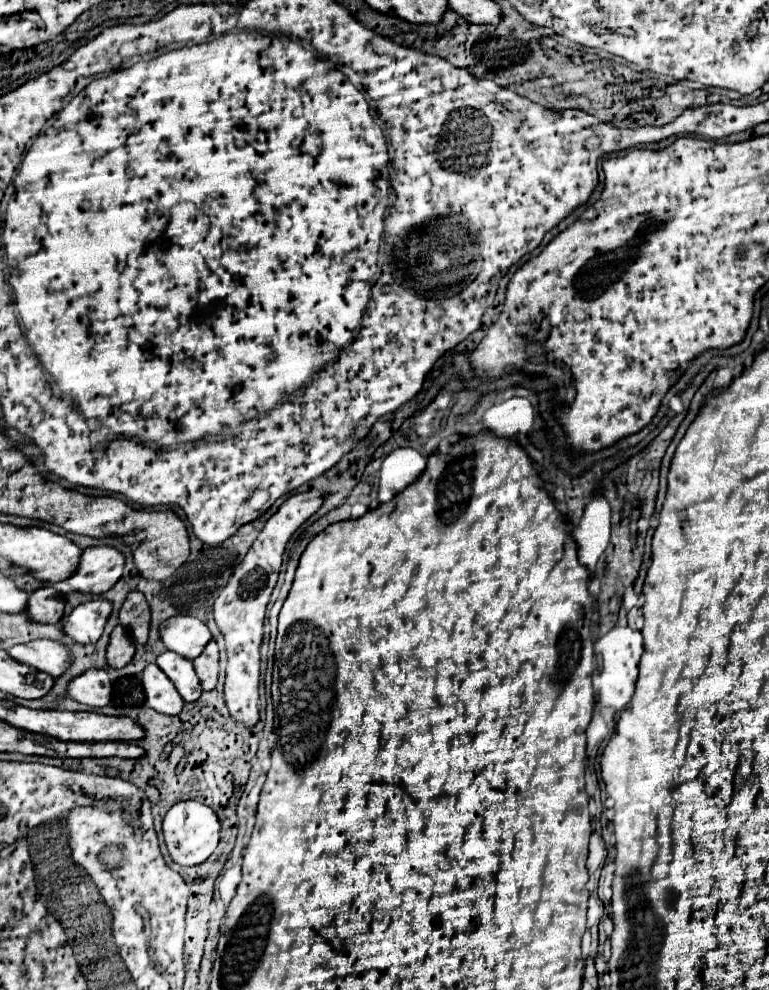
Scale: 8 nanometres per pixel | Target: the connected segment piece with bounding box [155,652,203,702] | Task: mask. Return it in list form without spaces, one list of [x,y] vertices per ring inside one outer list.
[[[163,652],[155,662],[167,678],[175,684],[177,692],[185,702],[195,702],[201,696],[201,686],[197,680],[197,674],[193,670],[191,660],[185,660],[183,656],[177,656],[175,652]]]

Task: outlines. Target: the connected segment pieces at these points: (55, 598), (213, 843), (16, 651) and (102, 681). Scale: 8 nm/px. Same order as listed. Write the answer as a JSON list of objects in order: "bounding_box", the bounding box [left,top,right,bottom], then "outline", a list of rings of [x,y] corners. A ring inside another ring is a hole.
[{"bounding_box":[25,588,65,624],"outline":[[[39,588],[29,594],[29,602],[25,614],[43,624],[55,624],[63,616],[65,596],[53,588]]]},{"bounding_box":[163,800,221,866],"outline":[[[183,800],[173,804],[163,818],[163,838],[165,838],[167,850],[171,858],[181,866],[195,866],[205,862],[217,848],[219,830],[221,830],[221,824],[217,820],[217,814],[209,806],[197,800]]]},{"bounding_box":[7,638,69,678],"outline":[[[45,638],[31,640],[27,644],[17,644],[9,648],[7,652],[21,664],[37,668],[39,672],[45,672],[53,678],[63,674],[69,666],[69,652],[65,650],[65,646],[53,640],[45,640]]]},{"bounding_box":[65,668,111,708],"outline":[[[91,668],[69,680],[65,694],[91,708],[101,708],[111,700],[111,682],[105,670]]]}]

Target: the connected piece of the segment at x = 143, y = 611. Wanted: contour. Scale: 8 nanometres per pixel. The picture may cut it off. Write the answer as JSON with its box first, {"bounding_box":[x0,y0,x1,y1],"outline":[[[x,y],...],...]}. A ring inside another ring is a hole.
{"bounding_box":[119,592,149,644],"outline":[[[129,592],[121,610],[119,610],[119,624],[131,632],[131,636],[139,642],[145,644],[147,634],[149,634],[149,604],[141,592]]]}

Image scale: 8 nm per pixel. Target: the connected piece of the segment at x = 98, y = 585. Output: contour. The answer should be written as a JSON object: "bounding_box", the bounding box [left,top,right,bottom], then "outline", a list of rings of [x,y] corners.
{"bounding_box":[65,546,123,594],"outline":[[[111,546],[85,548],[77,570],[65,582],[81,594],[103,594],[123,576],[123,562],[123,554]]]}

